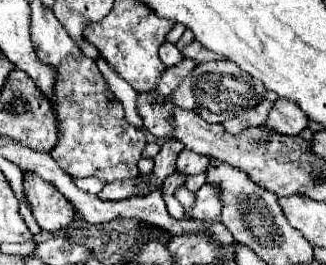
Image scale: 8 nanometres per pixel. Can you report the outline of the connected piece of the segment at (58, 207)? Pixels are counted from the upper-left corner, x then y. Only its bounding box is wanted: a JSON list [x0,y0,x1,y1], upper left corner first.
[23,173,73,231]

